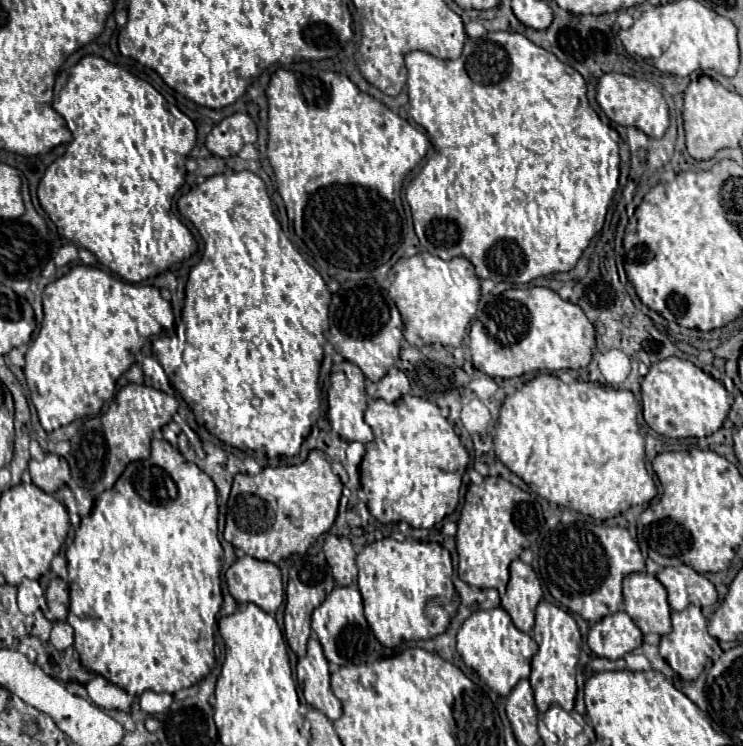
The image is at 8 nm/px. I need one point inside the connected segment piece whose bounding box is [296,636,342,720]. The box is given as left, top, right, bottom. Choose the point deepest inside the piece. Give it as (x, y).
(312, 673)

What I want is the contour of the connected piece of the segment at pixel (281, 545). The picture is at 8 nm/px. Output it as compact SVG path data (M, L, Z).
M312 450L302 464L296 466L278 466L278 468L264 468L260 474L236 474L232 482L232 492L228 498L228 514L224 526L224 540L230 542L234 548L242 550L244 554L264 560L264 562L280 562L292 554L304 554L320 534L328 532L334 524L338 514L338 507L342 496L342 482L332 472L330 462L324 452Z

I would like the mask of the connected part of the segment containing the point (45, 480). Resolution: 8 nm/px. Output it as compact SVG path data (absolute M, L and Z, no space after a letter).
M46 454L44 460L30 460L30 466L28 466L28 472L32 476L32 482L52 494L56 492L58 488L62 488L68 480L70 480L70 470L68 470L68 464L62 456L58 454Z

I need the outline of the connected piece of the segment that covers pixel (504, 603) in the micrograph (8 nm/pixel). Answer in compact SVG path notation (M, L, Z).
M514 560L510 566L510 578L506 592L501 596L501 607L510 614L514 626L522 632L530 632L534 626L534 612L542 598L542 586L532 566L522 560Z

